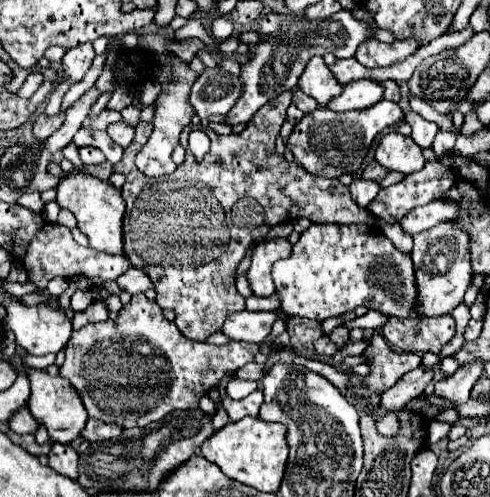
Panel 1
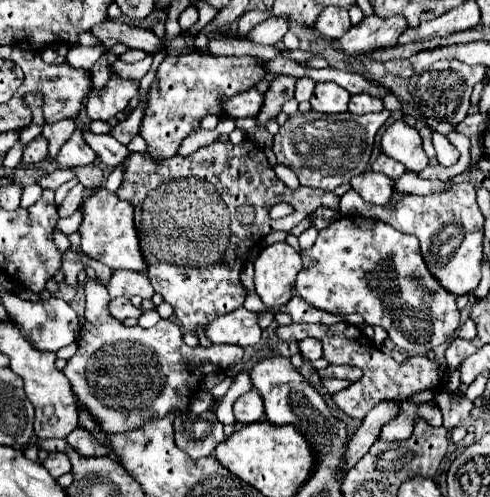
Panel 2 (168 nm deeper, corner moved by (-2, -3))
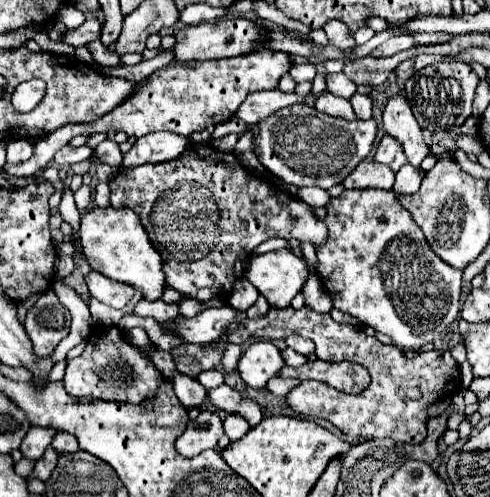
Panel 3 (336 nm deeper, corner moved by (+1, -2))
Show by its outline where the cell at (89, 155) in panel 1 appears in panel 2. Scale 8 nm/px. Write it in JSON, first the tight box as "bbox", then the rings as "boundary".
{"bbox":[57,130,97,168],"boundary":[[[75,130],[75,134],[69,138],[69,142],[61,148],[57,162],[61,168],[77,168],[85,164],[93,164],[97,154],[83,142],[81,130]]]}

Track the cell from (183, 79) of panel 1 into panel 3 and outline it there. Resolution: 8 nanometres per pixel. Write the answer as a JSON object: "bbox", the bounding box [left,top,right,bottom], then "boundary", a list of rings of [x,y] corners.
{"bbox":[2,53,292,177],"boundary":[[[248,53],[248,55],[240,55],[240,57],[232,57],[232,59],[224,59],[224,61],[206,61],[204,65],[192,65],[192,69],[158,69],[156,73],[152,73],[148,79],[148,89],[140,89],[140,93],[136,93],[136,97],[132,97],[132,101],[124,101],[124,105],[118,105],[112,113],[108,113],[108,117],[100,117],[100,121],[94,121],[92,125],[66,125],[56,129],[56,133],[48,133],[42,139],[36,141],[34,145],[34,155],[26,161],[26,163],[6,163],[2,169],[6,175],[10,177],[30,177],[38,171],[42,171],[54,157],[54,153],[68,145],[68,141],[76,135],[92,135],[92,133],[108,133],[110,129],[114,131],[124,131],[128,137],[142,137],[146,133],[152,131],[170,131],[170,133],[194,133],[194,131],[202,131],[208,125],[218,125],[228,121],[228,117],[224,117],[224,111],[228,115],[234,115],[240,107],[240,103],[246,99],[248,93],[254,91],[266,91],[266,89],[276,89],[278,81],[282,79],[284,73],[288,73],[292,67],[292,61],[286,53]]]}

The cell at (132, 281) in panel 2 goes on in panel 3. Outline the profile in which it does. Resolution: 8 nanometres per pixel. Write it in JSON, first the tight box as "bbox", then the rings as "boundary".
{"bbox":[84,271,136,309],"boundary":[[[90,271],[84,277],[84,281],[86,281],[88,291],[94,299],[98,299],[98,301],[102,301],[114,309],[124,309],[136,293],[132,287],[120,285],[118,281],[108,281],[108,277],[102,277],[96,271]]]}

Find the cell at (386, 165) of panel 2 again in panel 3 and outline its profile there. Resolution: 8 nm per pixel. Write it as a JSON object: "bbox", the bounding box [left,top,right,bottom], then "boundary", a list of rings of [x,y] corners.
{"bbox":[374,135,406,171],"boundary":[[[384,135],[382,137],[382,141],[380,141],[378,149],[376,149],[374,161],[384,163],[384,165],[392,167],[394,171],[398,171],[402,165],[406,165],[406,157],[404,157],[402,145],[392,135]]]}

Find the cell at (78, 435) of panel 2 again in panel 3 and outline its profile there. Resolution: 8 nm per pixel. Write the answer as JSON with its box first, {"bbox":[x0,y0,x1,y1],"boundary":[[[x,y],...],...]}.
{"bbox":[52,433,80,453],"boundary":[[[56,433],[56,437],[52,439],[52,447],[58,453],[72,453],[72,451],[78,451],[80,449],[76,437],[72,437],[70,433]]]}

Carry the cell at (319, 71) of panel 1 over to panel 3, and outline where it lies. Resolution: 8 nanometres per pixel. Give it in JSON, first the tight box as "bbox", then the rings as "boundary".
{"bbox":[314,93,358,121],"boundary":[[[322,93],[318,99],[316,99],[316,105],[314,105],[320,113],[326,113],[330,117],[340,117],[340,119],[346,119],[346,121],[354,121],[358,119],[350,101],[348,99],[342,99],[342,97],[336,97],[332,93]]]}

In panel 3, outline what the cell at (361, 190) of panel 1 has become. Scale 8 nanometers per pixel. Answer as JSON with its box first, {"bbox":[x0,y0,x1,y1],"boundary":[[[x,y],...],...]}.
{"bbox":[342,159,394,189],"boundary":[[[364,159],[344,181],[342,185],[346,189],[392,189],[394,183],[394,171],[388,165],[376,163],[372,159]]]}

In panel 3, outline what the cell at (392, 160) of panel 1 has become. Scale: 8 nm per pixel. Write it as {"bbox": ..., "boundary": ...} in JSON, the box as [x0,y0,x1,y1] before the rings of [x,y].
{"bbox":[384,93,428,167],"boundary":[[[402,93],[388,99],[384,107],[384,129],[388,135],[396,137],[402,143],[408,163],[412,167],[420,167],[420,163],[428,155],[428,147],[422,139],[422,129]]]}

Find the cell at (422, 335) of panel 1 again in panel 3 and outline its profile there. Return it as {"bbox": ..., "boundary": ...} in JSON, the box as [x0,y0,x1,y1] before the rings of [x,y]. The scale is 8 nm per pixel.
{"bbox":[316,189,462,351],"boundary":[[[344,189],[340,197],[326,205],[328,239],[316,251],[318,277],[332,297],[332,305],[350,313],[360,323],[386,333],[394,345],[406,351],[416,351],[442,335],[458,317],[462,271],[442,261],[428,245],[422,229],[412,219],[412,213],[398,201],[398,193],[384,189]]]}

